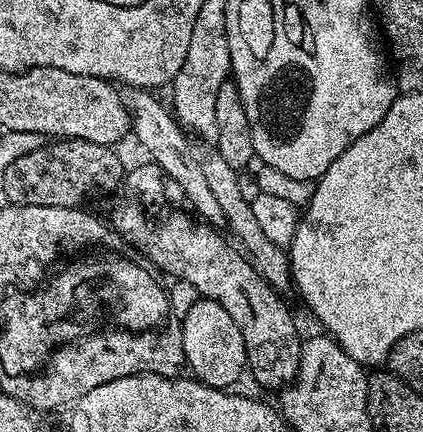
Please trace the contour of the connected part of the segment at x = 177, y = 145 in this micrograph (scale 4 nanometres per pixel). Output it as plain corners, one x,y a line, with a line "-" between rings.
126,88
122,92
122,101
130,109
132,115
130,126
136,138
140,138
141,144
149,149
153,163
158,165
166,180
177,181
186,195
185,203
191,205
199,212
201,219
211,226
225,225
224,210
220,208
220,202
212,194
203,171
200,170
198,159
194,157
191,145
186,145
187,133
181,124
174,119
174,113
157,100
153,91
144,88

